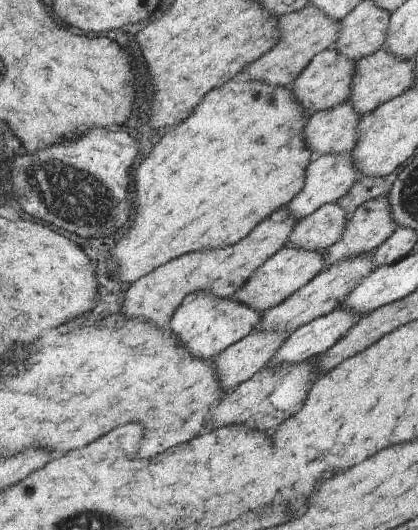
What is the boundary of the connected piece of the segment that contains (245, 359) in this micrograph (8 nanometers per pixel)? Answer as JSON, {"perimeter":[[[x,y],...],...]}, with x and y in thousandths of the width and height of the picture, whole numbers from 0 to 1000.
{"perimeter":[[[687,625],[600,626],[529,662],[510,683],[536,738],[553,738],[629,692],[644,691],[694,634],[696,626]]]}

